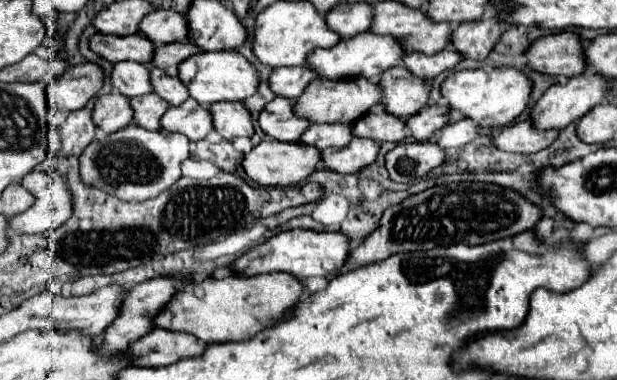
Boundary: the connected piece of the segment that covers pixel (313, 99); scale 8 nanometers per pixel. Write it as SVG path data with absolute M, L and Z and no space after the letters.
M314 78L306 90L296 98L294 102L294 114L312 122L312 124L350 124L354 118L360 118L370 110L370 106L378 104L378 84L366 80L366 78L354 78L354 80L320 80Z

